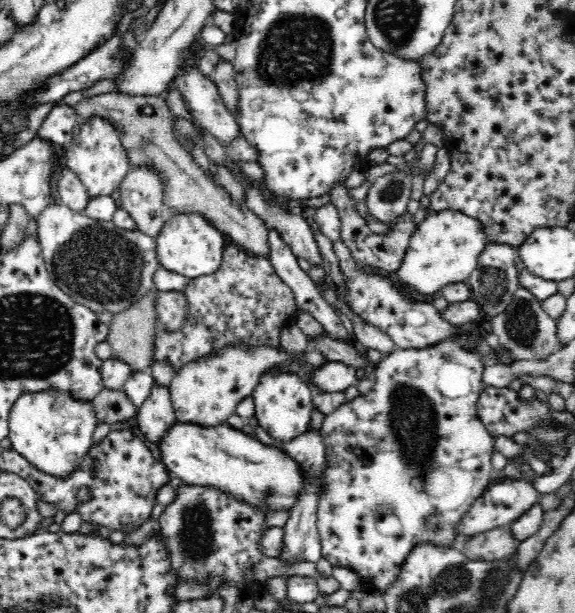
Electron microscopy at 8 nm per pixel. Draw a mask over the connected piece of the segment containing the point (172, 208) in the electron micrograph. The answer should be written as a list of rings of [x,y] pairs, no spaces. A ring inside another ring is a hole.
[[[104,92],[98,96],[86,96],[73,107],[79,121],[86,121],[95,116],[107,120],[116,129],[123,141],[124,148],[132,166],[152,163],[164,176],[167,182],[167,193],[164,198],[167,215],[200,211],[207,215],[221,231],[226,233],[230,242],[243,248],[248,254],[266,259],[271,258],[268,243],[268,225],[252,209],[240,200],[232,199],[221,185],[202,170],[192,157],[175,141],[172,135],[174,115],[166,104],[164,95],[130,96],[116,92]]]

